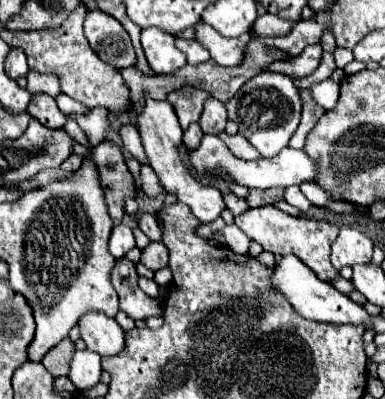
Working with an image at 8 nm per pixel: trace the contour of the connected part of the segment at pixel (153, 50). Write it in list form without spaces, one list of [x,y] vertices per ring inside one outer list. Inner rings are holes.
[[[148,27],[142,31],[142,49],[150,69],[158,75],[168,75],[186,65],[182,51],[174,47],[174,37],[162,29]]]

